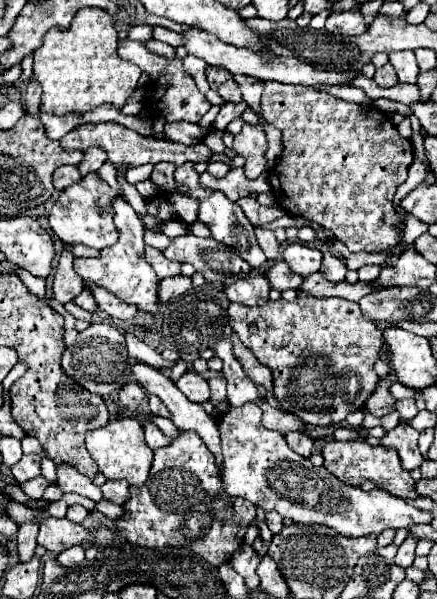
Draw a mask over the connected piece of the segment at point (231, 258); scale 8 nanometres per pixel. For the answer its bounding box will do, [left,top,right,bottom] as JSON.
[162,234,252,282]

